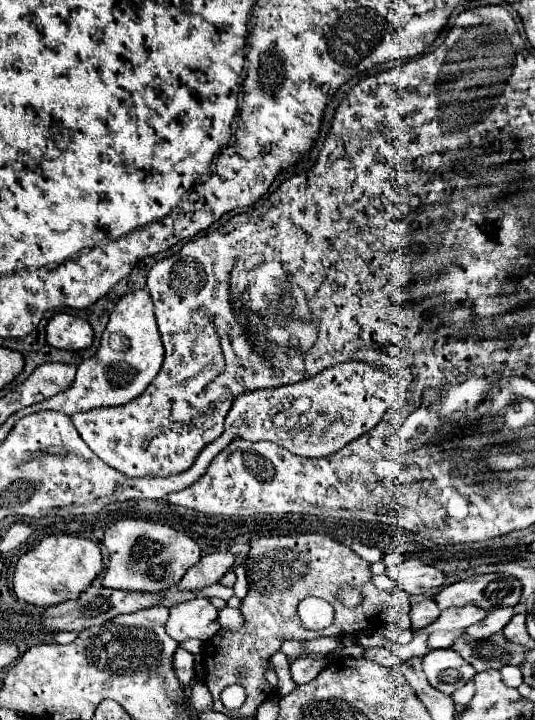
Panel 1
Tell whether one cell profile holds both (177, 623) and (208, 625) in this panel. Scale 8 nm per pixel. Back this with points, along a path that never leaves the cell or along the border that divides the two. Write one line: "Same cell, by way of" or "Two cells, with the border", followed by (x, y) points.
Same cell, by way of (193, 622)

